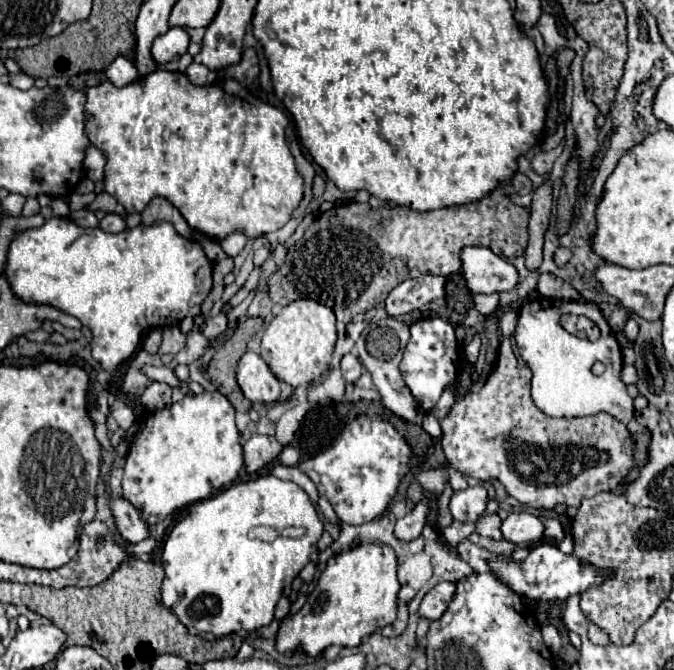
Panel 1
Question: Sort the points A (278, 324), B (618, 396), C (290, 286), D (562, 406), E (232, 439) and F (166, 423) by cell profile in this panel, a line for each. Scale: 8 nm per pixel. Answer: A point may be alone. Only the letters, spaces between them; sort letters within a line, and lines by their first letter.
A
B D
C
E F

